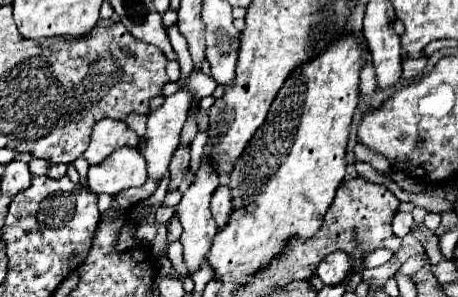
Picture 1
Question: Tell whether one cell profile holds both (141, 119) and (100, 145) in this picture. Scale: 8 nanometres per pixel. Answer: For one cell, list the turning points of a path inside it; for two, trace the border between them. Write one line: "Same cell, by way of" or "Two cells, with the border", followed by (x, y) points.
Two cells, with the border (124, 120), (124, 123), (126, 123), (126, 125), (130, 129), (132, 129), (134, 133), (137, 133), (141, 138)

